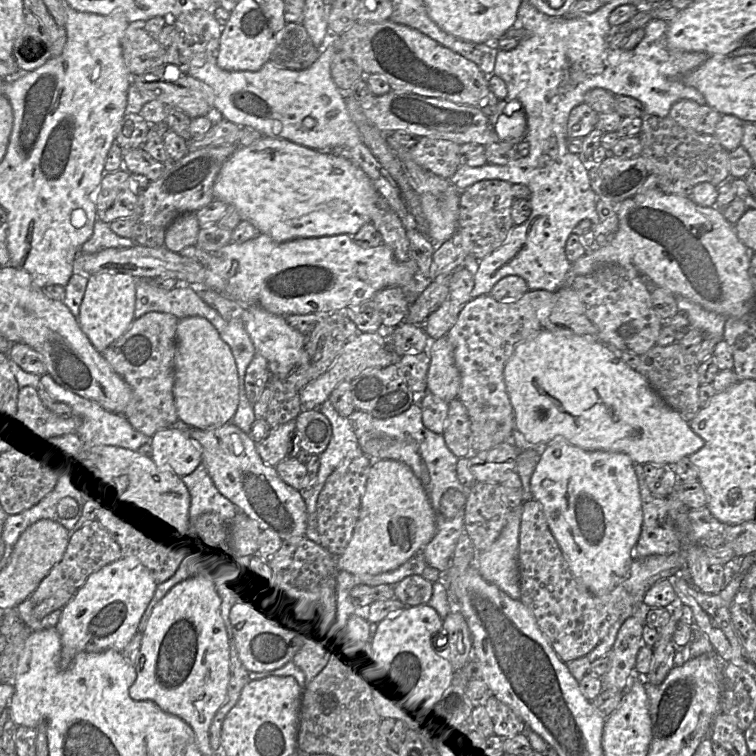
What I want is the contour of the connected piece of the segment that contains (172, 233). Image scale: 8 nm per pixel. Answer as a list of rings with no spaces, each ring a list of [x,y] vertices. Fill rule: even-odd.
[[[195,212],[181,214],[165,232],[165,247],[173,252],[180,253],[184,248],[195,245],[200,228]]]

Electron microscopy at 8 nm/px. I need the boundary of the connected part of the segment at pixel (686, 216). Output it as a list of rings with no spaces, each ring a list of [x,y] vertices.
[[[646,192],[637,193],[636,195],[624,200],[617,206],[618,216],[618,229],[613,234],[613,238],[602,246],[594,246],[588,249],[588,251],[581,256],[578,260],[571,264],[568,270],[562,287],[571,287],[574,279],[577,276],[584,276],[594,272],[599,267],[604,265],[620,265],[620,266],[632,266],[641,275],[650,277],[657,287],[661,287],[675,296],[682,296],[690,301],[702,306],[708,311],[715,312],[722,316],[728,317],[742,317],[747,314],[752,308],[752,302],[754,297],[754,288],[750,278],[749,269],[753,254],[755,253],[748,247],[746,247],[738,238],[735,225],[728,222],[722,214],[722,211],[717,207],[703,207],[692,201],[690,197],[679,196],[675,194],[665,194],[661,192]]]

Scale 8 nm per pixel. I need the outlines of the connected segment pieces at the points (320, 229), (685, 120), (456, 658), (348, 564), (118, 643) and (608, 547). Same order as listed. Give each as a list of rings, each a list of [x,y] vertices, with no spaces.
[[[262,136],[250,146],[239,147],[223,164],[213,186],[214,197],[232,204],[239,212],[241,220],[252,223],[260,233],[270,236],[276,242],[286,242],[298,238],[331,236],[348,234],[350,236],[366,223],[371,222],[373,205],[376,201],[377,191],[366,173],[354,164],[347,156],[339,155],[331,151],[322,151],[308,148],[294,142],[279,138]]]
[[[682,99],[674,103],[669,115],[678,125],[697,133],[713,135],[722,115],[712,107]]]
[[[451,612],[443,620],[442,633],[447,635],[445,647],[437,649],[447,658],[454,671],[463,668],[470,660],[472,650],[472,636],[466,619],[461,612]]]
[[[375,460],[361,498],[359,516],[352,537],[337,557],[337,571],[351,574],[380,574],[398,568],[414,554],[422,552],[436,532],[437,513],[421,481],[405,463]]]
[[[121,557],[91,574],[72,599],[61,609],[56,624],[62,643],[60,665],[67,669],[75,656],[82,652],[102,652],[114,649],[122,652],[138,631],[138,625],[157,588],[151,572],[132,557]]]
[[[555,439],[551,443],[545,445],[544,450],[539,456],[539,460],[531,478],[531,490],[533,499],[541,504],[548,526],[559,545],[571,572],[590,593],[596,596],[605,595],[612,591],[628,576],[630,565],[634,560],[633,549],[639,539],[642,529],[643,511],[638,480],[634,471],[634,462],[627,454],[620,452],[587,451],[566,442],[564,439]]]

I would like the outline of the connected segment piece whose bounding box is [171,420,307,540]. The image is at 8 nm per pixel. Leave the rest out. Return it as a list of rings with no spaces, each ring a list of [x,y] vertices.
[[[178,420],[171,427],[185,428],[190,438],[199,445],[205,465],[218,491],[239,511],[257,521],[261,531],[270,531],[281,540],[304,536],[307,526],[303,493],[286,484],[274,466],[263,462],[256,450],[256,442],[231,422],[212,429],[187,426]]]

